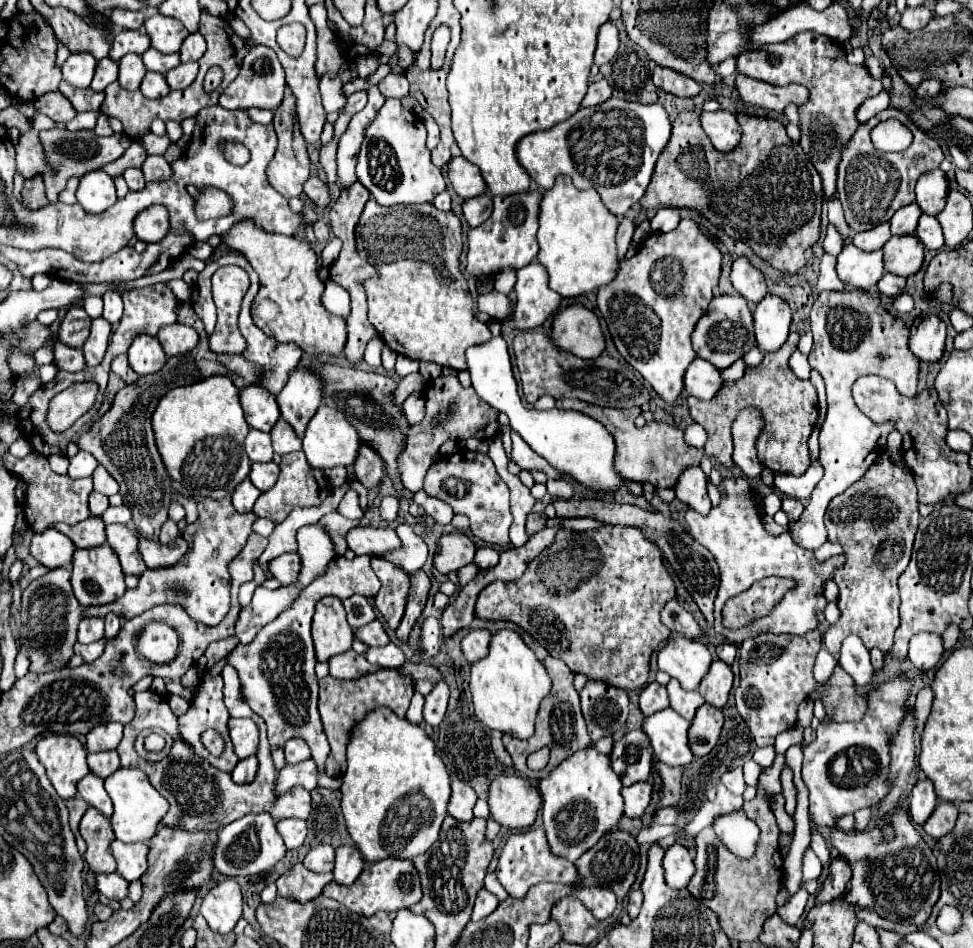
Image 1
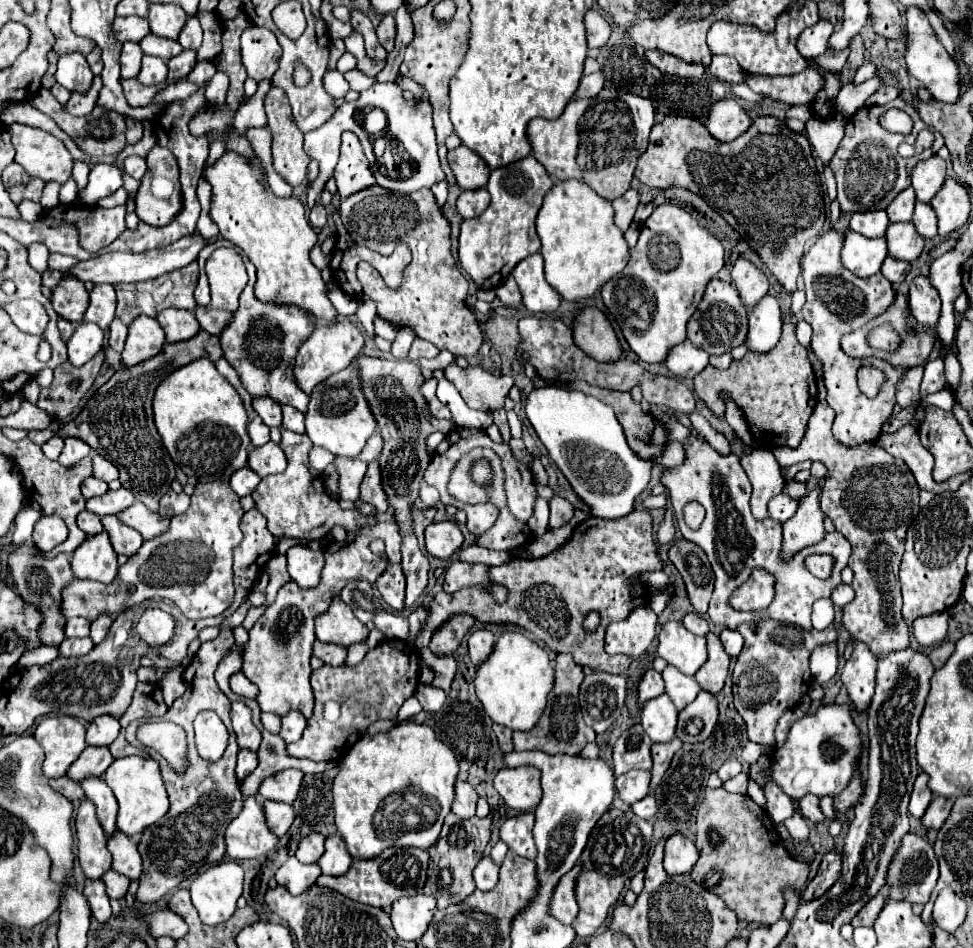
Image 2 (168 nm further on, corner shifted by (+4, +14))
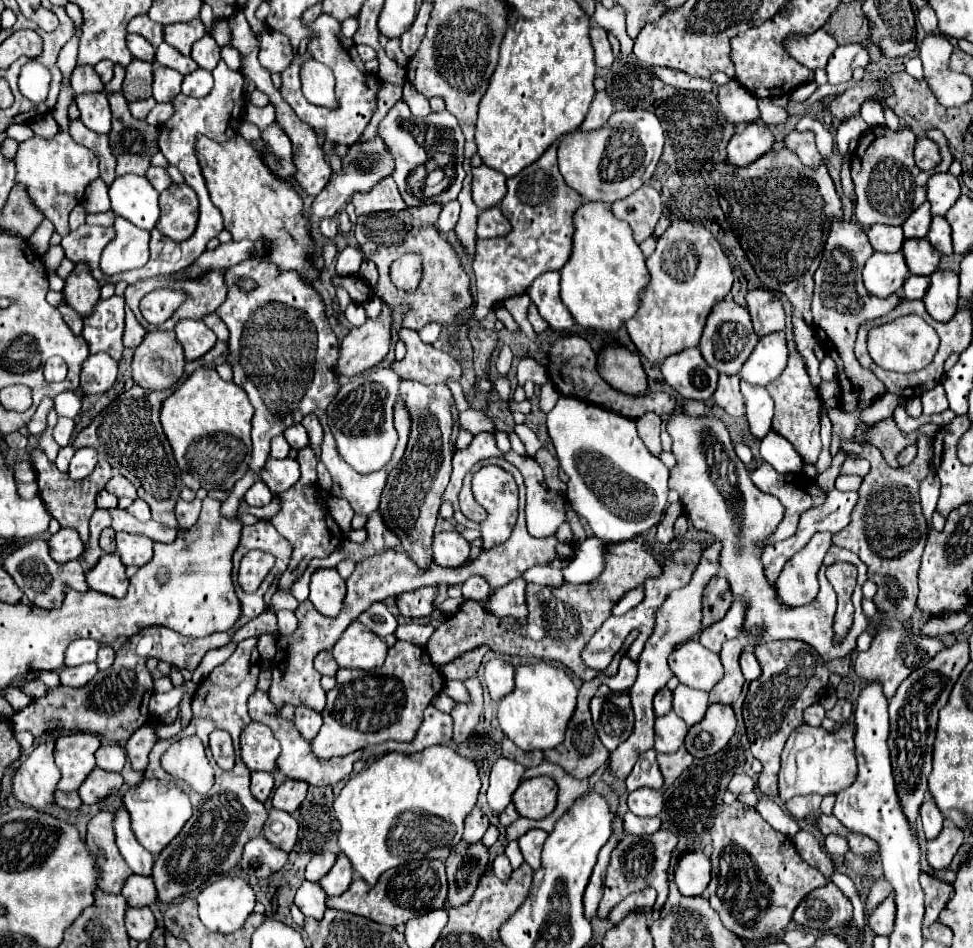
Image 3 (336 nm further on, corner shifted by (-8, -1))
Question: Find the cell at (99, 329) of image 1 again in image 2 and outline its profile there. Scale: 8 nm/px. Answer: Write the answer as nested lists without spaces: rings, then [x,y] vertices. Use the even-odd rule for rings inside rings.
[[[77,324],[71,340],[67,342],[69,362],[73,366],[83,366],[85,362],[89,362],[101,350],[103,338],[105,332],[97,328],[97,324]]]

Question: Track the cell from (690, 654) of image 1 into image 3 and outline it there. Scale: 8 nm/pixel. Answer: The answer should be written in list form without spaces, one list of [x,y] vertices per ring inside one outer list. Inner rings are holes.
[[[689,639],[677,647],[669,657],[669,667],[683,685],[701,691],[711,691],[723,677],[719,655],[703,647],[697,639]]]

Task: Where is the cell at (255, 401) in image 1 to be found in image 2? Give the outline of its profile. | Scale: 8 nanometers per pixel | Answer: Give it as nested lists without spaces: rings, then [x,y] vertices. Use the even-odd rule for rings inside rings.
[[[261,396],[261,400],[253,400],[253,408],[259,414],[259,418],[263,420],[263,424],[267,424],[269,428],[281,426],[281,404],[277,404],[275,400]]]

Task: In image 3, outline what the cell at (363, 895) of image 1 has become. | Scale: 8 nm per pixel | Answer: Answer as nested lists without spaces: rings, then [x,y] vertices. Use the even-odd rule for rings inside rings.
[[[421,859],[385,871],[375,887],[369,887],[359,875],[355,875],[353,883],[343,895],[327,897],[327,907],[361,915],[389,927],[397,927],[401,923],[407,923],[413,915],[425,915],[425,911],[441,909],[445,905],[445,899],[447,899],[445,863],[439,859]]]

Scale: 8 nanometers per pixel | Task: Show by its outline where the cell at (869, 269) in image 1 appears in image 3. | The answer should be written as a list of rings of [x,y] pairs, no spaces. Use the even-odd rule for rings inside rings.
[[[901,251],[873,253],[863,269],[865,287],[877,297],[889,297],[897,293],[907,277],[909,269],[905,265],[905,257]]]

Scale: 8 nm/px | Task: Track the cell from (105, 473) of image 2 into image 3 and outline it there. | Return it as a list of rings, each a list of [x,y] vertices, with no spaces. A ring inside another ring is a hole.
[[[115,473],[115,475],[111,477],[111,481],[107,483],[107,491],[113,493],[113,495],[117,495],[117,497],[137,499],[137,491],[135,491],[135,487],[131,485],[131,481],[125,479],[125,477],[119,475],[119,473]]]

